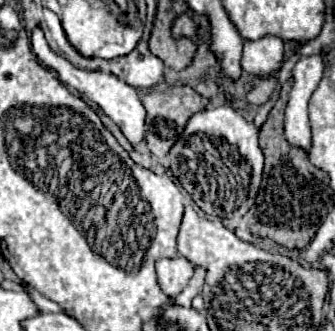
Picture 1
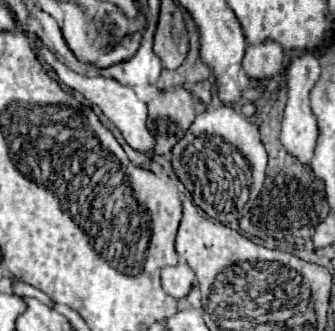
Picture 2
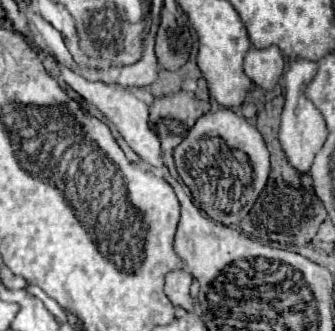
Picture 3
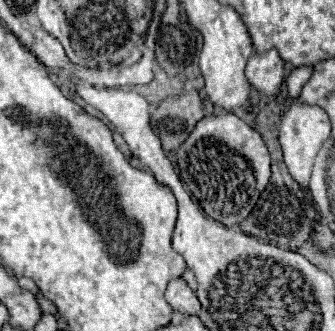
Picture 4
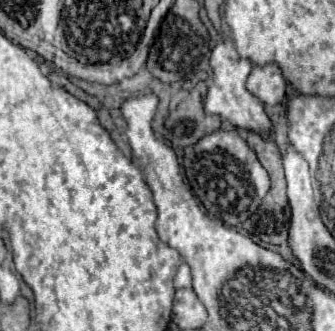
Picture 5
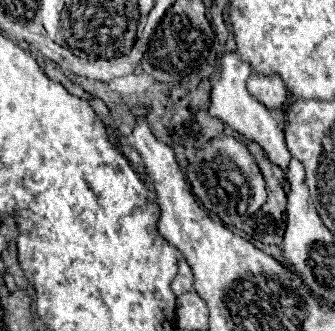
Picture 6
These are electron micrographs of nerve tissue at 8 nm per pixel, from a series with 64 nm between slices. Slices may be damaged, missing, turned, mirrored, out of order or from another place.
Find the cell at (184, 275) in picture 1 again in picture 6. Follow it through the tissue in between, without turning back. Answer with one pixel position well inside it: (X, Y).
(192, 314)

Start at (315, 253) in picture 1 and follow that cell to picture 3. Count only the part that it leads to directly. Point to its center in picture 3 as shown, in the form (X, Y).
(328, 233)

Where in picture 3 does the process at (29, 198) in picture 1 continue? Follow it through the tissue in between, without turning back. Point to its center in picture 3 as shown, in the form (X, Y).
(73, 225)

